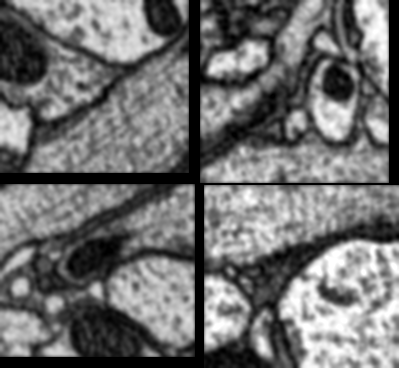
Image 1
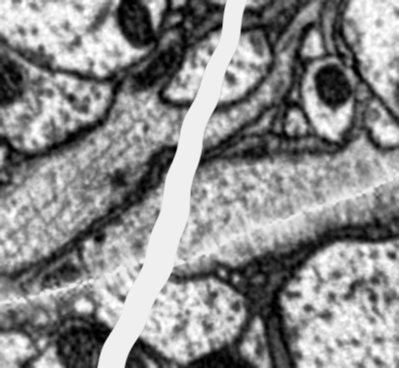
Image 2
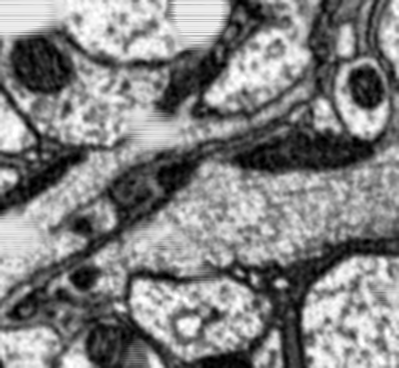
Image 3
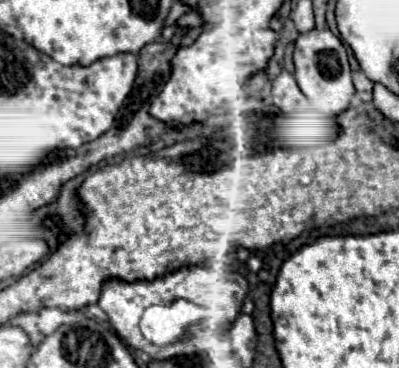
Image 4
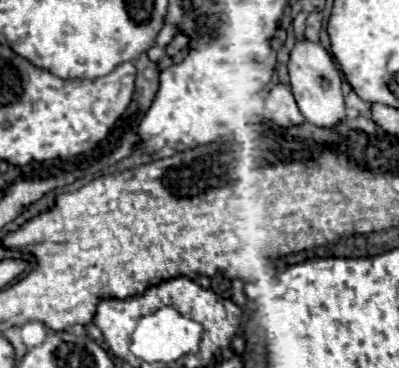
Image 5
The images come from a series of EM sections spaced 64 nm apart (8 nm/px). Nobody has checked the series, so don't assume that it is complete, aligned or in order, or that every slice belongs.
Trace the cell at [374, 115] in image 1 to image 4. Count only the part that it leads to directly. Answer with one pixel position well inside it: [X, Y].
[397, 109]

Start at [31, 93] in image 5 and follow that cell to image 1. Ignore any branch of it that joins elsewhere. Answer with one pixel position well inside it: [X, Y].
[24, 65]

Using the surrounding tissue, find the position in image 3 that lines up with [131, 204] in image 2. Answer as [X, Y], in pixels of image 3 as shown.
[179, 202]

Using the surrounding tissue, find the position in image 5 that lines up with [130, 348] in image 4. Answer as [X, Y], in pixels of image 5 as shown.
[119, 361]

